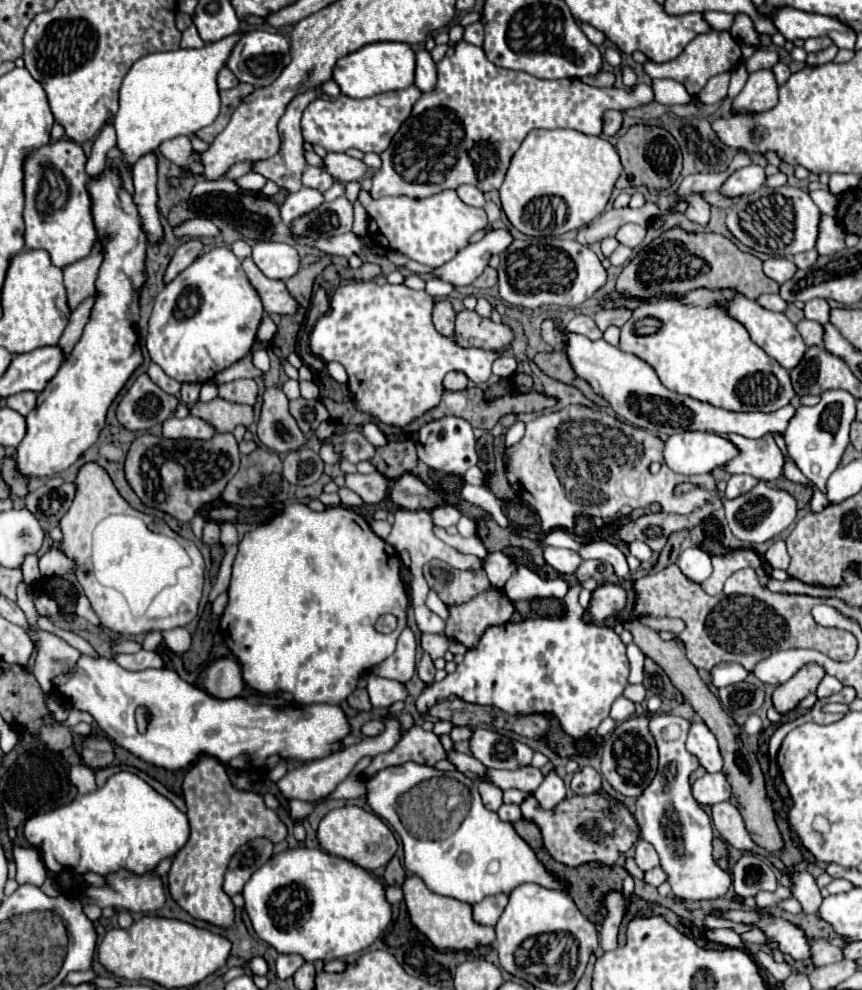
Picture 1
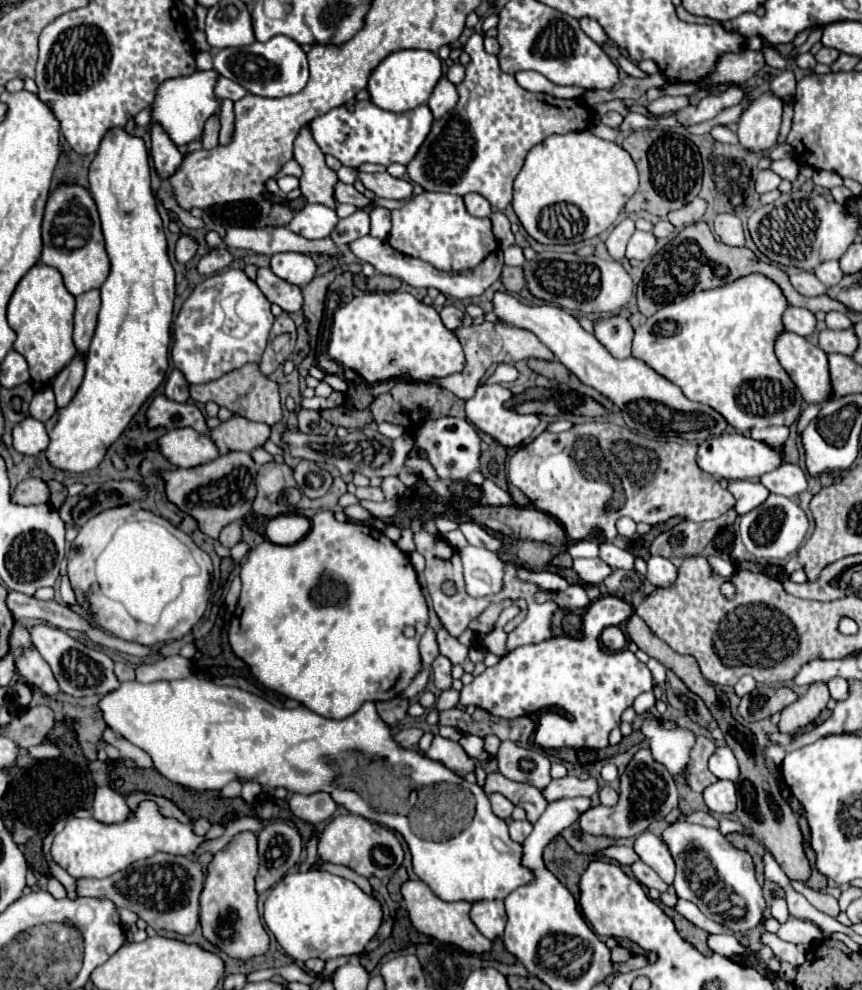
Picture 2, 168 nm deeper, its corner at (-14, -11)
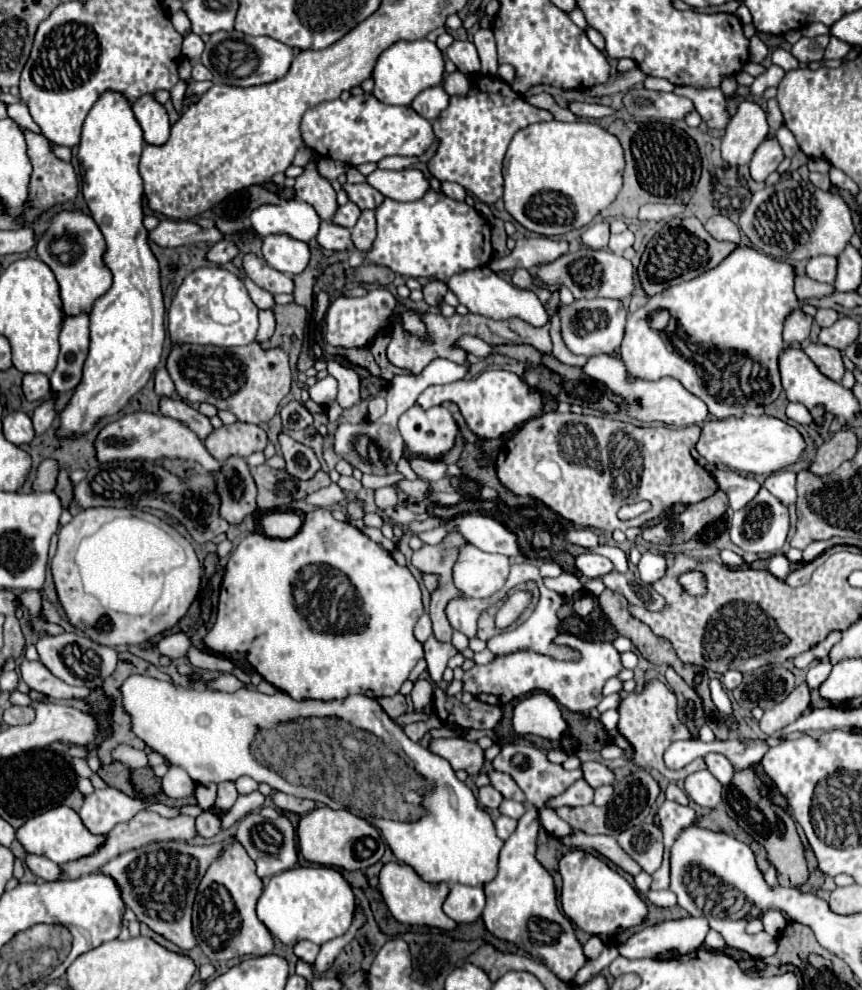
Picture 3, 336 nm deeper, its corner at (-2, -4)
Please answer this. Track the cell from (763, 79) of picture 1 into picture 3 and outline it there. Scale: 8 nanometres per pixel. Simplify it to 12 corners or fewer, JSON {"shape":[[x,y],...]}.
{"shape":[[743,100],[721,156],[747,164],[769,132],[765,110]]}

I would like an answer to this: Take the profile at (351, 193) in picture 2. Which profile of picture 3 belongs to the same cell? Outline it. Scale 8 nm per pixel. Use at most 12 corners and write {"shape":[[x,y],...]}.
{"shape":[[367,182],[343,184],[349,200],[361,210],[375,210],[383,202]]}

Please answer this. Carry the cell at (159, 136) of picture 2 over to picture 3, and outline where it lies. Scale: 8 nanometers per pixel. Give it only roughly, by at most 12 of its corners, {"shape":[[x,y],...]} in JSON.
{"shape":[[105,92],[83,124],[81,192],[113,284],[89,312],[59,438],[87,434],[161,360],[159,262],[143,226],[151,94]]}

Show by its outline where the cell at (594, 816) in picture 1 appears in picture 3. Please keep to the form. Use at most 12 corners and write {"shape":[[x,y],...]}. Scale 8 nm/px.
{"shape":[[489,772],[491,786],[515,802],[525,802],[523,790],[509,774]]}

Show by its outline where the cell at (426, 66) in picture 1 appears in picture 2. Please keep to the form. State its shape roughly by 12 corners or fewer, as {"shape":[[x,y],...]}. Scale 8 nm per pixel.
{"shape":[[447,77],[427,101],[433,117],[441,119],[457,105],[455,85]]}

